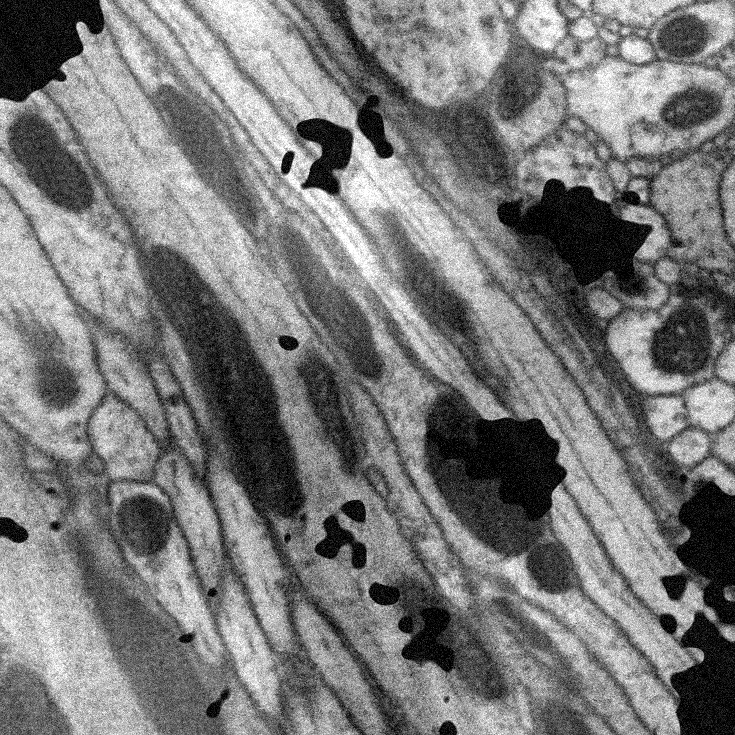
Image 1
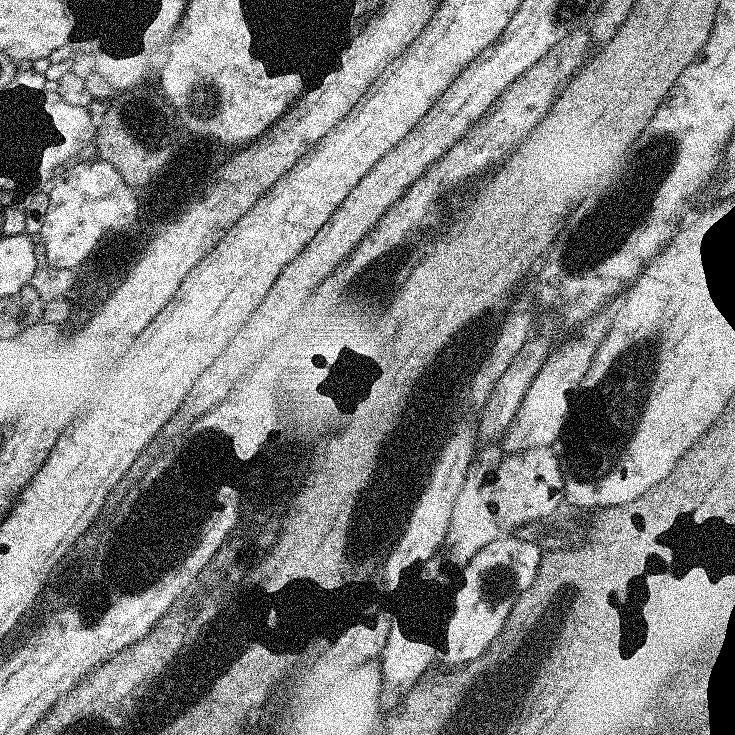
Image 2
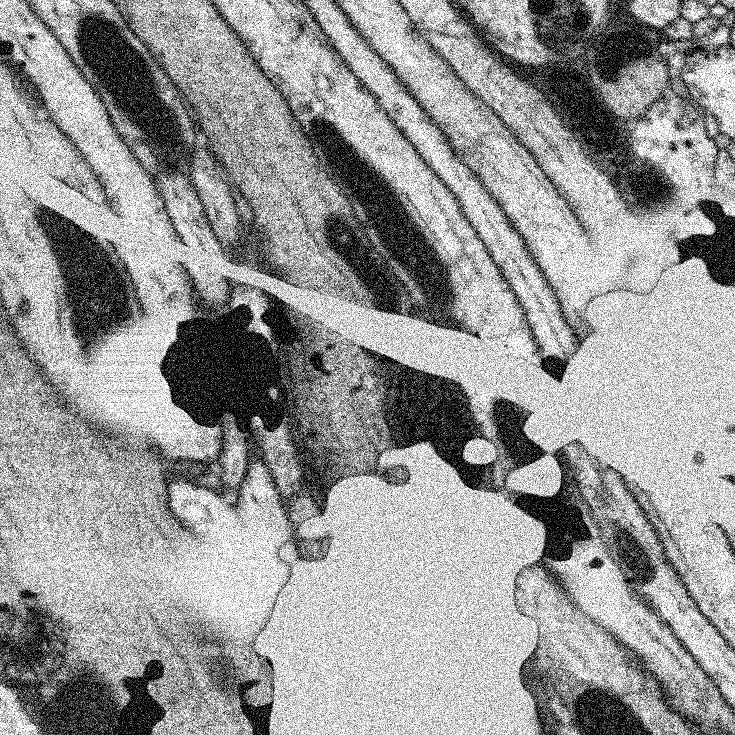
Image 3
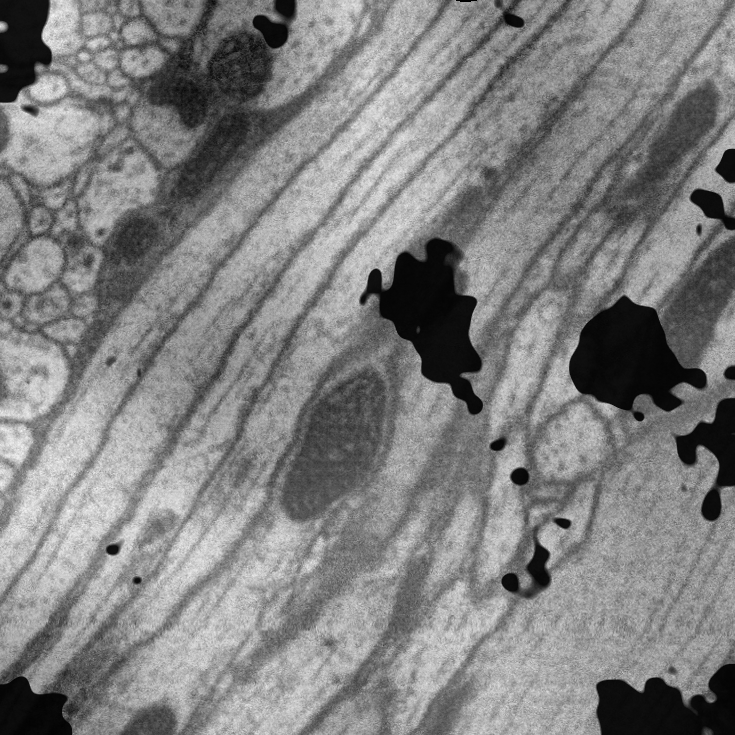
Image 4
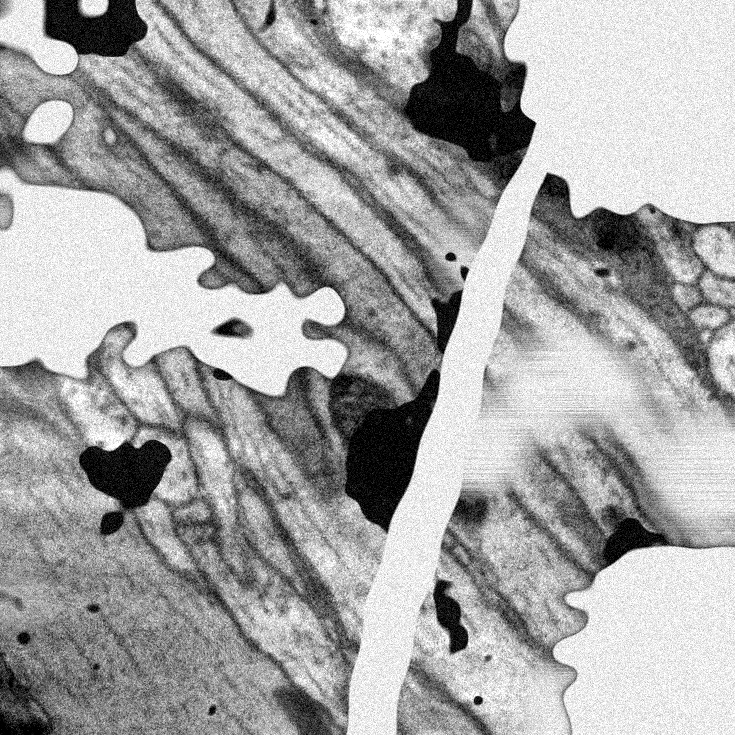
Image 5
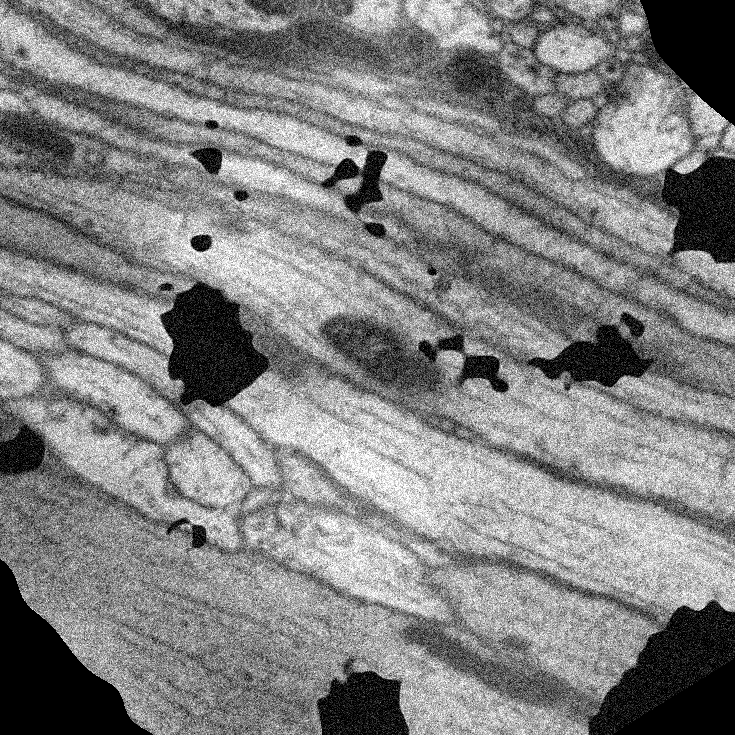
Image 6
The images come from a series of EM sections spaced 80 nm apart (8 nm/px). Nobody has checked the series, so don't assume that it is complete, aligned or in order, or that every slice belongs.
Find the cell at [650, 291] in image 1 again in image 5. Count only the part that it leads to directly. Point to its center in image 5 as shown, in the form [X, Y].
[728, 294]

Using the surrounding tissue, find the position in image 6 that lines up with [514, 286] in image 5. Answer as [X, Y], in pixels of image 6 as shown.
[401, 172]

